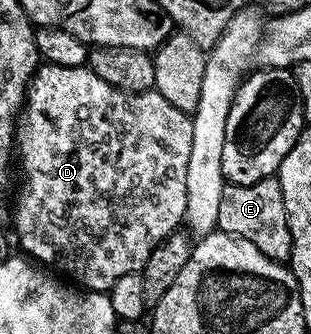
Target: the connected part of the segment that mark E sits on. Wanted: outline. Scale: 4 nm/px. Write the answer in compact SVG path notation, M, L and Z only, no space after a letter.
M276 178L251 184L227 183L224 198L220 198L220 218L217 231L252 242L260 254L279 262L290 259L292 234L288 226L288 214L284 210L284 194Z

